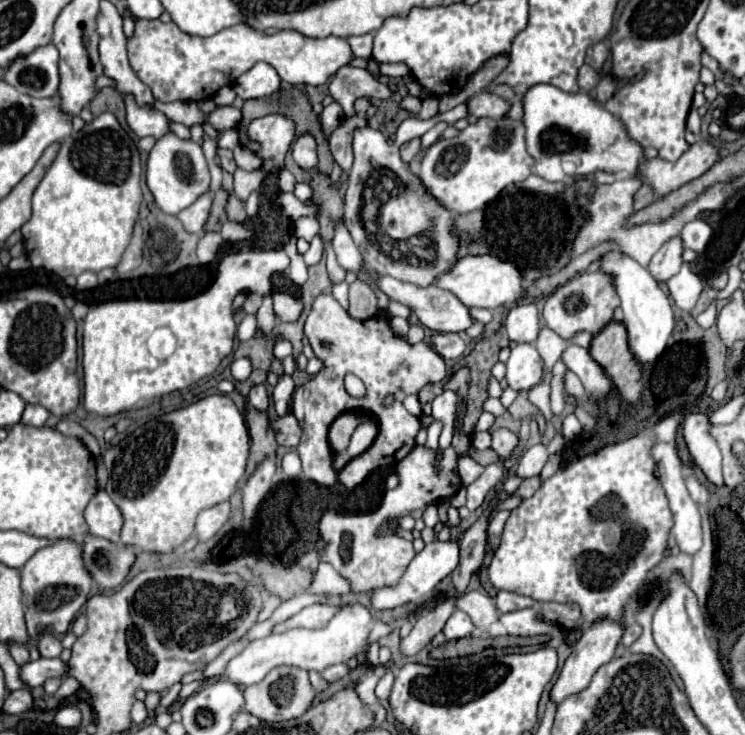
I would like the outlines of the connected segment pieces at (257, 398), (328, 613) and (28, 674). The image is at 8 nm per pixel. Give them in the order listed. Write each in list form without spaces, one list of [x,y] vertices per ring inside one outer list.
[[[254,385],[248,393],[248,403],[260,411],[266,411],[268,409],[268,393],[264,389],[264,385]]]
[[[310,605],[306,609],[302,609],[300,613],[296,613],[294,617],[286,619],[284,623],[276,625],[276,633],[278,631],[286,631],[286,629],[294,629],[294,627],[320,627],[320,623],[328,623],[328,619],[336,613],[334,605]]]
[[[36,659],[20,665],[20,679],[22,683],[32,689],[42,685],[48,677],[64,677],[66,663],[62,659]]]

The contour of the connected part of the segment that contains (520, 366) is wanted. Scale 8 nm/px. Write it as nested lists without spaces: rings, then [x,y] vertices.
[[[518,343],[506,361],[506,379],[512,389],[524,391],[540,383],[542,379],[542,357],[532,343]]]

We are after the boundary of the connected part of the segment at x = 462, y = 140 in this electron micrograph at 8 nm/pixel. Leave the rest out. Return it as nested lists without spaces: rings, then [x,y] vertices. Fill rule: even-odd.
[[[480,119],[454,139],[438,139],[426,149],[418,179],[422,187],[448,211],[462,215],[482,209],[504,187],[524,181],[534,167],[526,151],[524,125],[512,119]]]

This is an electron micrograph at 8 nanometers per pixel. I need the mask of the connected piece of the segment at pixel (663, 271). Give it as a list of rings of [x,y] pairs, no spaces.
[[[672,237],[668,239],[658,253],[652,257],[648,271],[652,273],[652,277],[656,281],[668,281],[672,275],[676,275],[682,267],[682,253],[684,253],[684,245],[680,237]]]

